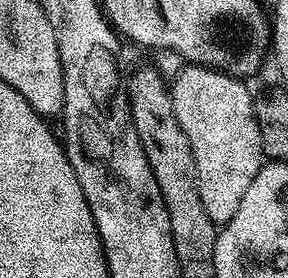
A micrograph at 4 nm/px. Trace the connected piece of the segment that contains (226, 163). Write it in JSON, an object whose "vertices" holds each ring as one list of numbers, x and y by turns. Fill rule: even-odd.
{"vertices":[[187,65,169,87,173,113,193,149,201,205,216,225,227,223,237,213,241,197,245,197,265,162,253,91,243,83,242,78,211,67]]}

